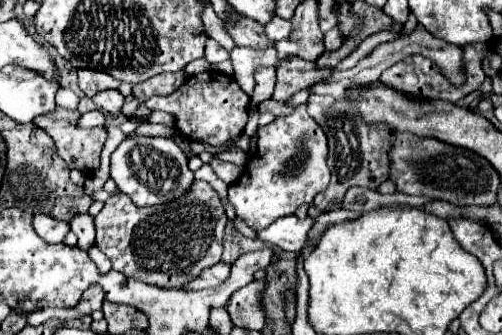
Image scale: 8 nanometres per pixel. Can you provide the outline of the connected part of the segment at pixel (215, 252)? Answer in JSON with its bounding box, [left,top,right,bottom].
[94,180,226,288]

